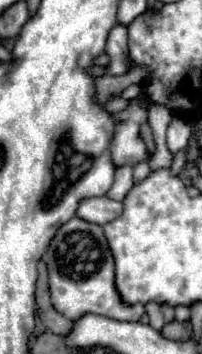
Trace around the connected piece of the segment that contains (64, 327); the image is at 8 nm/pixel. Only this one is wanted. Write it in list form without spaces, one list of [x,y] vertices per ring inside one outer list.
[[[40,262],[38,264],[38,288],[36,288],[36,302],[38,302],[38,316],[42,320],[42,324],[60,336],[66,336],[72,330],[72,322],[64,316],[60,316],[52,302],[50,302],[50,290],[48,290],[48,272],[46,272],[46,264]]]

